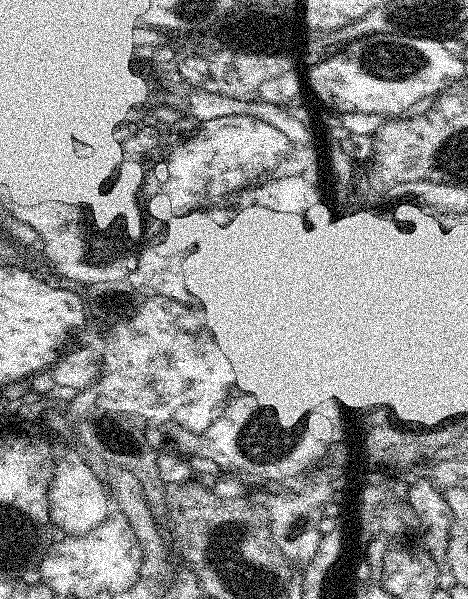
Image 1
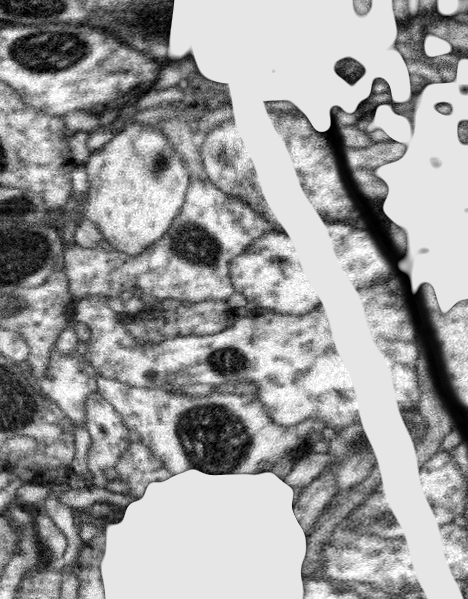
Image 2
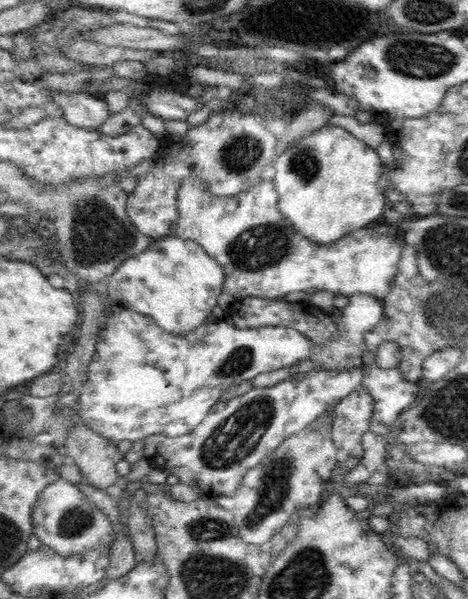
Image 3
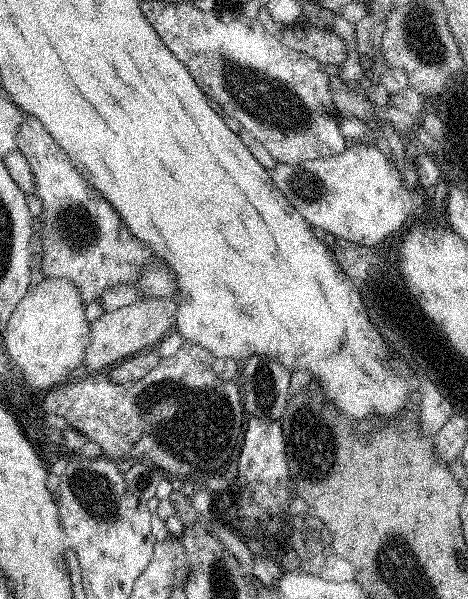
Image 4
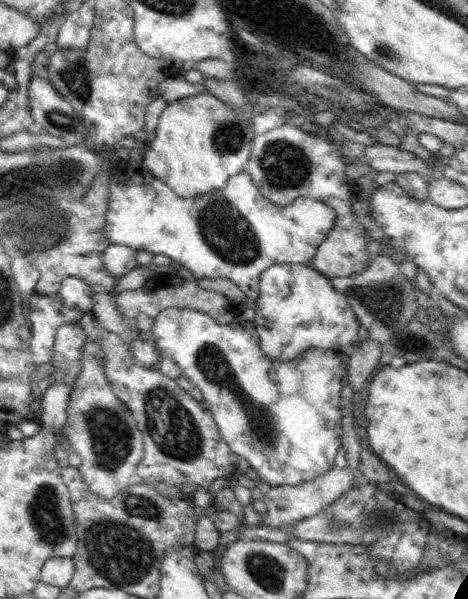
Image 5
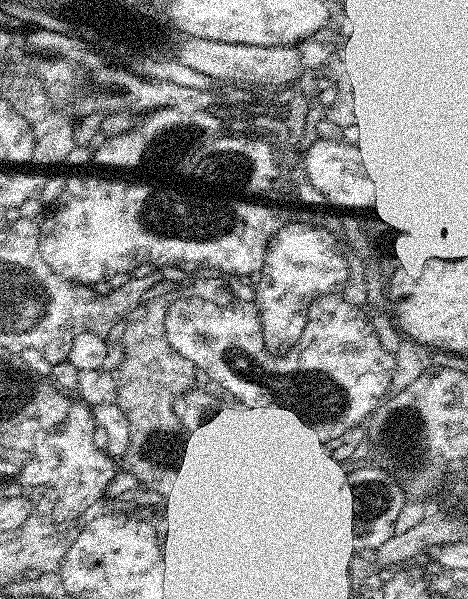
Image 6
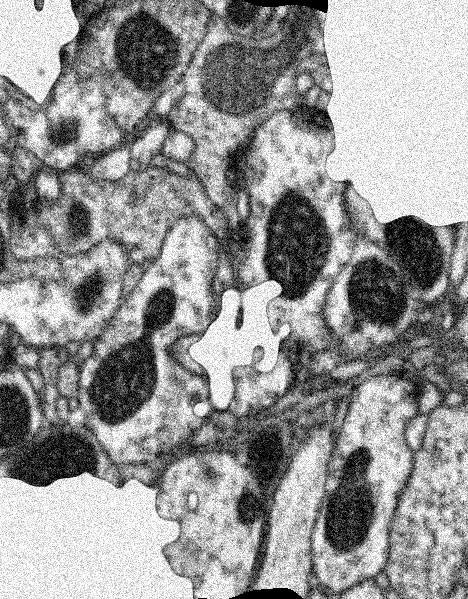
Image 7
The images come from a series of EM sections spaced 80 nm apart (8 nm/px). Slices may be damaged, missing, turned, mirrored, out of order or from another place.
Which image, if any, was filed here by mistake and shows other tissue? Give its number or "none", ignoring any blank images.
4

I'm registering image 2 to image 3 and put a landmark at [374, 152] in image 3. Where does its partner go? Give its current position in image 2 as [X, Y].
[92, 153]

